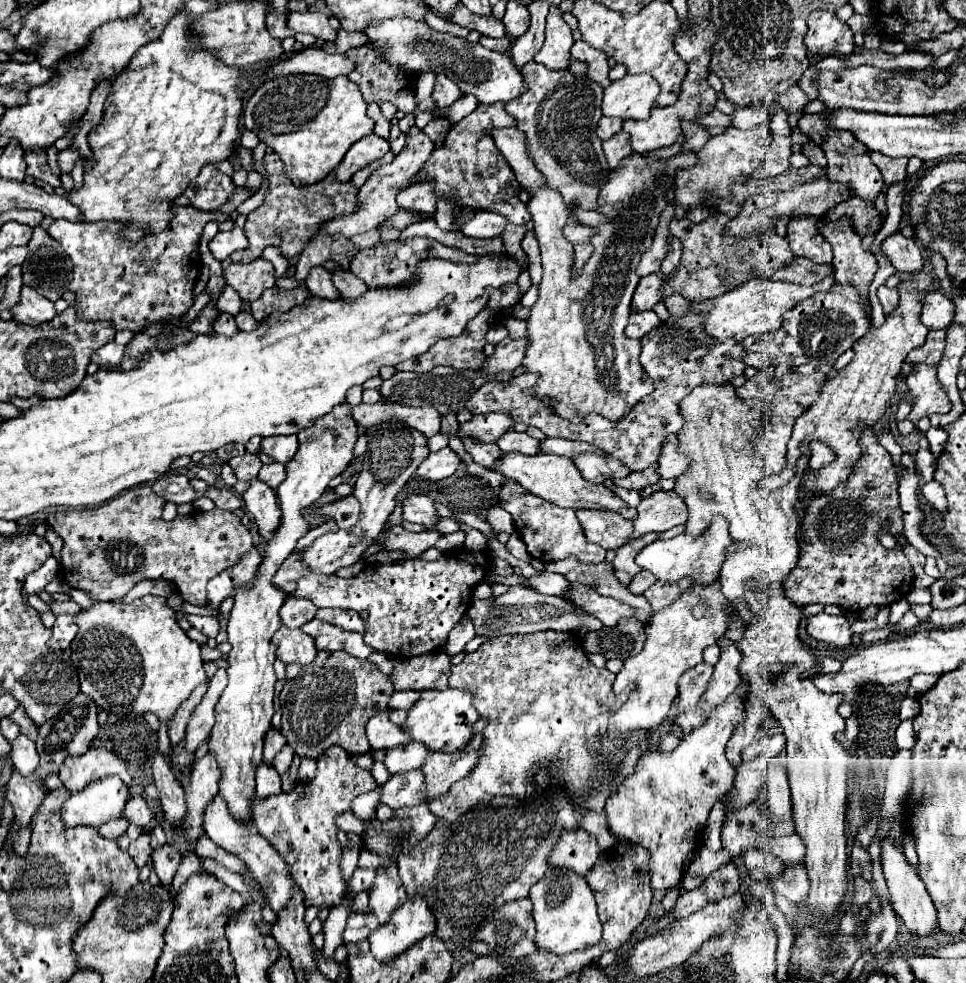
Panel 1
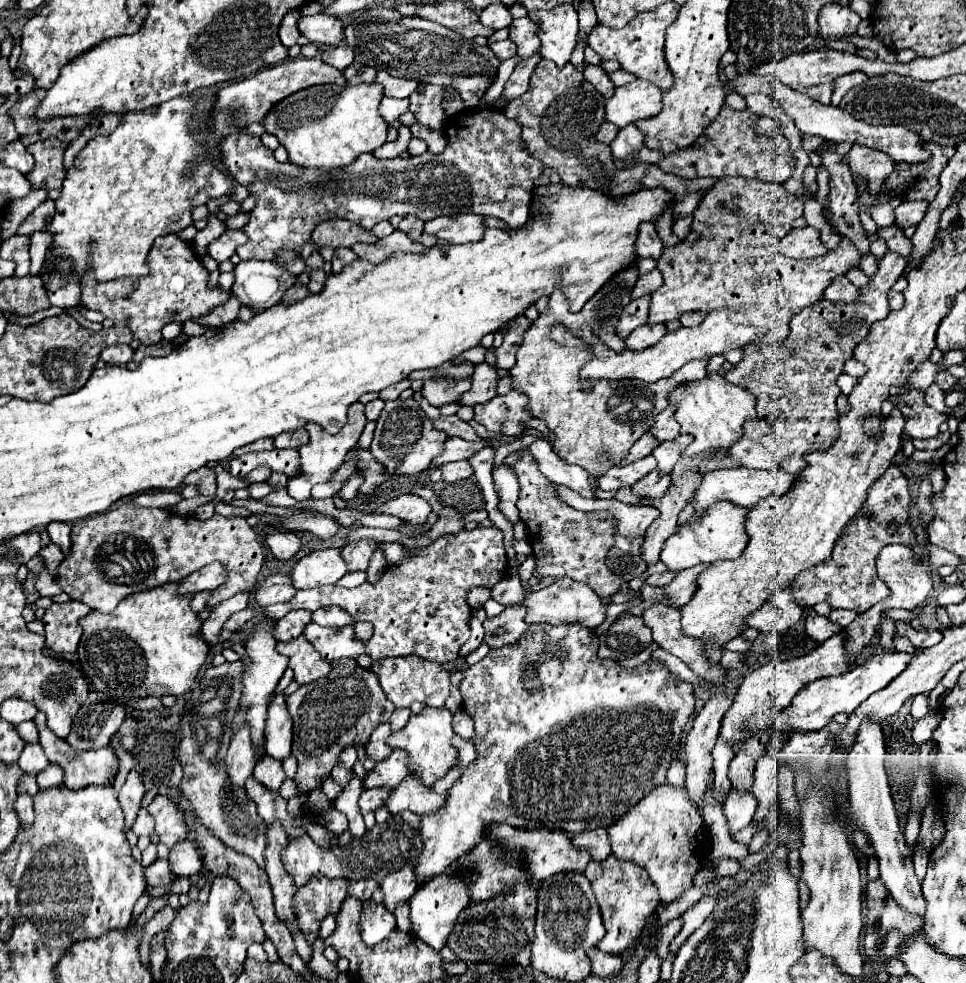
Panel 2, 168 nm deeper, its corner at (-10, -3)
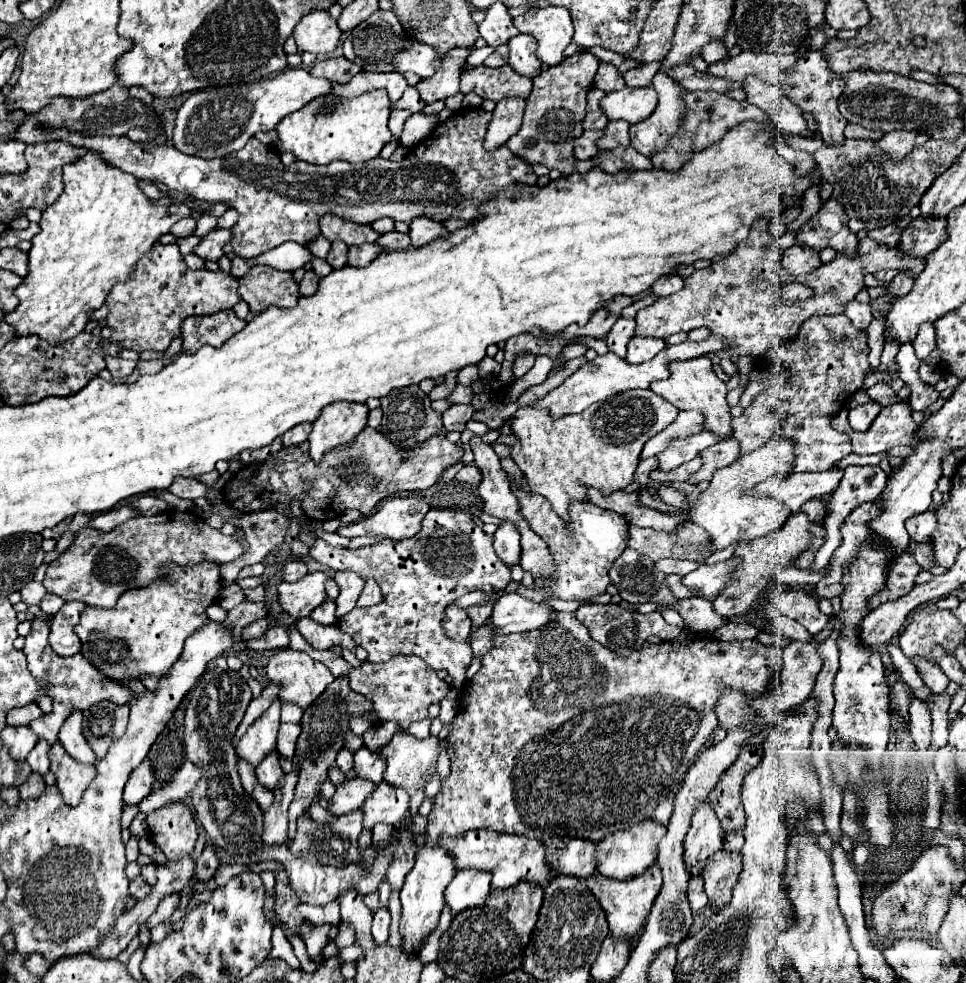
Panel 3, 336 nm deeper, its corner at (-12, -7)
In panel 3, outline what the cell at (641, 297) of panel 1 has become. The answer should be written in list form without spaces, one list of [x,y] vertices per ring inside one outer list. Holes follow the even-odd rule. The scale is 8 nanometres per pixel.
[[[619,318],[615,322],[615,326],[611,328],[611,332],[607,334],[605,342],[607,342],[611,352],[615,352],[617,356],[625,358],[627,344],[633,338],[633,334],[635,334],[635,320],[633,318]]]

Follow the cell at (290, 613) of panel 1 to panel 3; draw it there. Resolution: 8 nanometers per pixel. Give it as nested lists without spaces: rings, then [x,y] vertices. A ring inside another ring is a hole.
[[[275,624],[261,638],[249,640],[247,646],[251,650],[279,650],[279,648],[287,648],[289,646],[289,628],[287,628],[287,624],[283,624],[283,626]]]

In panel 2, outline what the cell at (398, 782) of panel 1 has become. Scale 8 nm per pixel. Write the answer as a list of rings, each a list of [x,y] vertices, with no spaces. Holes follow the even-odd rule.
[[[375,788],[375,790],[365,790],[363,794],[361,794],[361,798],[359,798],[359,802],[357,802],[357,806],[359,806],[359,812],[361,814],[367,814],[367,812],[373,812],[373,810],[377,810],[385,800],[387,800],[387,796],[391,794],[391,790],[387,790],[387,788]]]

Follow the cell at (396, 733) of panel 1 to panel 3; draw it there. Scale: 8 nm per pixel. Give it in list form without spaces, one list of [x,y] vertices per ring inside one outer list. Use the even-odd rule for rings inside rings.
[[[361,746],[355,752],[355,772],[359,778],[381,782],[385,772],[385,760],[381,756],[381,750],[369,750],[367,746]]]

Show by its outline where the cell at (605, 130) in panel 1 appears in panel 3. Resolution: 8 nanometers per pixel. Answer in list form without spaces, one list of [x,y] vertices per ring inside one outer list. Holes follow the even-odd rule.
[[[585,130],[579,140],[575,140],[575,158],[587,160],[599,154],[597,140],[603,136],[603,130]]]

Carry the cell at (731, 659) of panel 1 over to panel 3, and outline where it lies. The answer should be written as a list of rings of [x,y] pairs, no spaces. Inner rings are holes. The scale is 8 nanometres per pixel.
[[[703,798],[693,810],[691,828],[685,836],[683,860],[685,860],[691,876],[701,874],[709,856],[713,856],[721,846],[723,846],[721,822],[719,822],[709,798]]]

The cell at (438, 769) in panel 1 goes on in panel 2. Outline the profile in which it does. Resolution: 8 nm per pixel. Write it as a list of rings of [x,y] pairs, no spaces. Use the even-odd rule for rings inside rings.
[[[407,776],[397,788],[393,788],[393,792],[389,794],[389,800],[385,800],[383,806],[393,816],[403,812],[403,810],[409,810],[409,812],[423,816],[423,814],[435,812],[443,804],[445,804],[443,794],[435,794],[431,788],[423,786],[417,778]]]

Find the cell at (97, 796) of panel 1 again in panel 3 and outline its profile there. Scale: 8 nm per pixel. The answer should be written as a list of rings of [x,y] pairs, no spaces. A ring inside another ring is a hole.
[[[143,760],[139,768],[129,776],[127,780],[127,804],[139,804],[149,792],[153,784],[153,774],[151,774],[151,764],[149,760]]]

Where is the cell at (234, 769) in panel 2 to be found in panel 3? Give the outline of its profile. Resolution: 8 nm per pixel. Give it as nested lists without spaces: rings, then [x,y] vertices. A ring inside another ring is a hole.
[[[275,700],[267,712],[263,712],[243,734],[237,742],[235,750],[241,760],[251,764],[253,768],[265,760],[265,756],[275,750],[275,738],[279,730],[279,706],[281,702]]]

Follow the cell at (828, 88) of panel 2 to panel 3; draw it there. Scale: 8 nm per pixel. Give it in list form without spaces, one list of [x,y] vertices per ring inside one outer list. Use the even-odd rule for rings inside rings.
[[[805,52],[797,60],[797,64],[791,68],[787,82],[781,84],[781,88],[785,90],[789,100],[793,104],[797,104],[803,112],[807,112],[807,114],[811,114],[815,118],[821,138],[827,144],[837,144],[837,146],[841,146],[845,142],[843,128],[845,128],[847,120],[837,110],[837,104],[839,104],[839,98],[841,98],[845,86],[847,86],[845,80],[841,76],[835,76],[835,72],[831,72],[827,68],[827,60],[823,58],[821,52]]]

